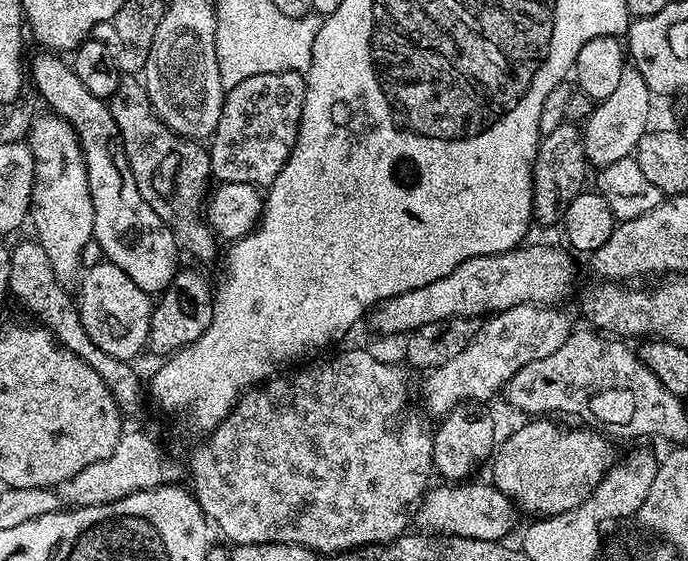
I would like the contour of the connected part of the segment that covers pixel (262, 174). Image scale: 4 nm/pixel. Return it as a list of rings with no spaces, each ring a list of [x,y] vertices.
[[[275,72],[274,74],[254,74],[254,78],[245,78],[243,82],[238,82],[238,86],[227,89],[224,106],[222,108],[222,118],[216,127],[215,134],[210,137],[210,155],[212,158],[212,174],[220,184],[229,184],[230,182],[240,182],[242,184],[254,184],[257,186],[270,186],[274,178],[286,166],[290,154],[296,145],[298,138],[298,126],[302,118],[302,106],[304,105],[304,85],[305,77],[298,72]]]

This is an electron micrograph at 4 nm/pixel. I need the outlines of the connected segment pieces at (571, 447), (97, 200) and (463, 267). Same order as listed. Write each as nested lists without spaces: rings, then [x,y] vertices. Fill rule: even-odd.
[[[532,418],[529,424],[521,426],[517,432],[499,441],[490,460],[492,468],[491,483],[495,484],[502,494],[506,494],[521,513],[533,512],[533,517],[557,516],[566,510],[582,506],[590,498],[592,491],[599,486],[608,469],[614,464],[612,459],[613,441],[609,437],[588,426],[580,428],[563,428],[555,424],[552,418]]]
[[[51,50],[37,51],[37,56],[30,60],[30,80],[36,83],[36,88],[40,91],[40,96],[49,104],[51,111],[55,115],[62,117],[76,131],[76,137],[80,143],[80,149],[86,162],[86,174],[88,185],[90,186],[90,202],[94,206],[94,230],[92,238],[95,247],[100,247],[104,251],[103,259],[107,263],[118,266],[118,270],[130,274],[134,282],[143,292],[149,294],[159,294],[170,286],[170,282],[176,276],[178,265],[176,265],[176,252],[178,245],[176,236],[172,233],[172,228],[138,194],[138,182],[134,182],[134,174],[130,171],[130,161],[126,158],[126,150],[122,146],[122,134],[118,134],[118,122],[114,122],[114,114],[111,107],[105,101],[94,98],[86,86],[82,86],[78,74],[67,63],[64,64],[59,55]]]
[[[528,242],[509,252],[467,260],[458,265],[446,278],[440,278],[438,282],[430,282],[430,286],[422,286],[418,290],[410,290],[406,294],[398,294],[394,298],[383,301],[371,313],[374,330],[372,332],[381,336],[411,334],[430,322],[442,322],[452,316],[484,318],[519,304],[563,305],[563,300],[571,294],[572,287],[576,284],[576,264],[572,261],[573,253],[568,252],[563,252],[560,248],[551,248],[548,244]]]

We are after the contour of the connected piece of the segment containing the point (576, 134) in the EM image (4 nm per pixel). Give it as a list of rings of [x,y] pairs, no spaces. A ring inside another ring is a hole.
[[[575,123],[558,126],[558,130],[550,130],[550,134],[542,137],[536,161],[532,167],[534,181],[534,216],[537,221],[544,224],[559,225],[568,207],[585,191],[590,180],[590,165],[587,160],[586,150],[583,146],[584,133]]]

